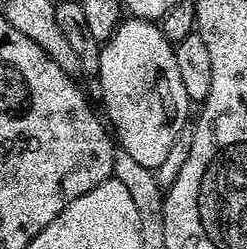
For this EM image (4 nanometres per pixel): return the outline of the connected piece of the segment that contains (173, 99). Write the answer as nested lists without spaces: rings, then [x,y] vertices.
[[[129,17],[121,21],[117,30],[101,45],[98,77],[100,94],[104,97],[103,113],[106,118],[108,113],[107,121],[119,149],[130,152],[130,157],[138,160],[138,164],[155,171],[156,167],[162,164],[162,160],[166,160],[170,144],[174,144],[176,137],[189,125],[190,103],[178,72],[178,60],[173,43],[168,42],[166,36],[162,36],[155,21]]]

